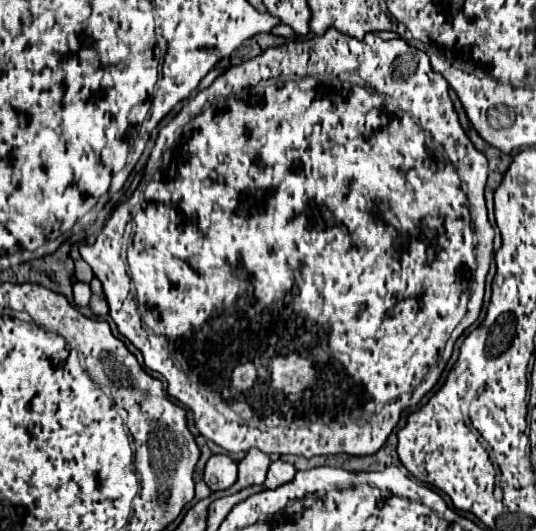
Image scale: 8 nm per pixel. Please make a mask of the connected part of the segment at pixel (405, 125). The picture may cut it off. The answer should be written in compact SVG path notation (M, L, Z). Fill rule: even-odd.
M327 29L325 35L315 35L315 37L303 39L303 41L287 41L287 43L283 43L281 47L267 49L263 55L253 57L253 59L249 59L249 61L245 61L245 63L241 63L241 65L231 67L231 69L225 71L211 87L199 91L193 99L189 99L189 103L187 103L161 131L163 131L163 133L159 135L157 145L169 145L169 147L171 147L171 143L175 143L175 147L171 147L171 151L167 151L167 155L161 153L159 167L155 167L155 171L153 171L151 175L143 176L142 182L149 182L145 185L145 189L139 186L135 190L135 193L131 195L131 199L127 199L125 203L121 203L121 205L111 213L111 217L109 217L109 221L105 223L103 231L99 233L97 241L95 241L93 245L81 245L81 255L83 255L83 259L91 265L95 277L103 283L103 291L105 291L105 297L107 297L107 303L109 303L109 315L111 315L111 319L117 323L121 335L127 337L127 339L141 351L143 361L145 361L145 365L147 365L151 371L157 371L157 373L161 373L161 375L167 379L167 383L169 383L169 395L175 397L183 407L187 407L189 411L193 411L195 423L197 423L199 431L203 433L203 437L215 441L215 443L217 443L219 447L223 447L225 451L239 453L239 451L249 451L251 447L257 447L257 449L261 449L261 451L267 453L267 455L277 453L277 455L303 455L303 457L337 455L337 453L347 453L347 455L373 455L373 453L377 453L379 447L381 447L381 445L387 441L387 437L391 435L393 427L397 425L401 411L407 409L409 405L417 405L417 403L423 399L423 395L437 383L439 375L443 372L443 367L446 367L448 360L452 356L456 340L477 320L479 309L481 309L483 305L486 276L489 272L490 262L494 254L493 242L495 231L489 222L485 199L483 199L483 191L485 191L487 183L487 159L485 159L483 153L479 153L479 151L473 147L473 143L469 141L469 137L467 137L465 131L461 129L459 119L457 119L457 113L455 113L453 103L451 103L451 97L449 97L449 83L447 83L439 73L435 73L435 71L431 69L429 57L427 57L423 51L409 47L403 39L389 39L389 41L383 41L381 37L369 33L369 35L365 35L363 41L357 41L355 37L345 37L345 35L341 35L337 29ZM267 79L279 79L279 83L283 83L283 79L291 79L291 97L289 97L289 93L285 93L283 97L275 99L275 105L279 103L279 107L273 107L273 99L259 99L259 89L255 87L255 83L267 83ZM227 227L231 227L231 247L227 247ZM285 409L295 409L295 411L293 411L293 417L295 417L293 421L285 417Z

